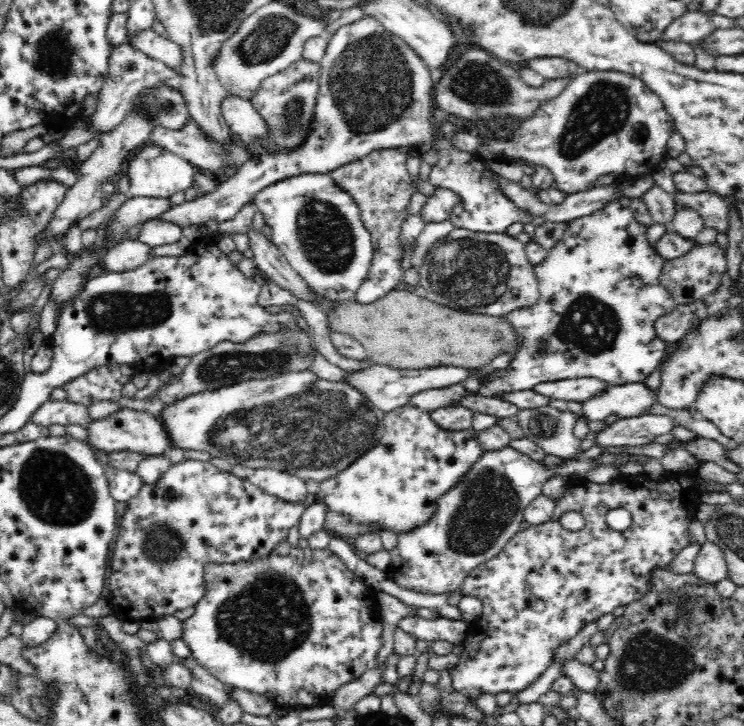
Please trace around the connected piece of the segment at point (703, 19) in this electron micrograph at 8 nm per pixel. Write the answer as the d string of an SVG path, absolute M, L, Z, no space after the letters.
M703 10L686 11L680 18L669 24L668 28L665 28L663 40L688 44L706 40L714 30L710 15Z

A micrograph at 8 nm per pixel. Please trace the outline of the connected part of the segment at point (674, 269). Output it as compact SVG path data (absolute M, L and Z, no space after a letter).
M717 242L695 243L695 247L684 256L667 260L661 272L660 282L672 293L677 305L689 305L713 294L727 272L727 251Z

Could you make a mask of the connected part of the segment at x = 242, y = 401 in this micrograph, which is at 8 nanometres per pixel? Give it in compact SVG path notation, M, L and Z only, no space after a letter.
M311 369L288 370L276 376L244 380L234 386L189 394L164 406L160 415L176 448L206 450L212 457L228 459L232 465L253 469L270 467L290 473L304 483L309 480L321 483L368 452L384 434L384 416L351 384L324 380Z

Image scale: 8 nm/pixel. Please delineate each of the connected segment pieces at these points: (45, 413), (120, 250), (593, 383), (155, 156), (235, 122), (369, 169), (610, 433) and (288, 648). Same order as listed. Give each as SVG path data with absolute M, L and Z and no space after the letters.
M44 401L40 408L36 408L30 416L32 423L41 428L48 428L53 424L62 426L78 425L86 430L95 421L90 417L88 407L70 401Z
M139 239L120 241L104 252L101 258L101 269L112 272L128 272L137 269L154 257L151 250L152 246Z
M579 378L545 382L536 385L533 390L538 394L566 402L579 402L582 404L593 396L603 393L612 384L595 378Z
M147 145L128 163L127 175L130 180L130 197L169 198L176 192L185 191L193 186L197 169L185 158L158 146Z
M228 95L222 104L223 118L239 139L250 146L254 138L268 136L268 126L248 99Z
M397 148L372 151L358 160L332 170L329 176L339 188L348 192L356 201L360 209L360 219L371 236L374 254L372 254L370 270L354 298L359 303L370 304L402 286L404 271L400 262L403 252L398 236L400 236L400 226L408 216L406 206L416 192L407 169L407 153L404 154Z
M665 414L626 417L608 425L598 433L597 446L642 446L656 436L670 433L676 421Z
M286 541L278 544L278 548L270 553L266 560L235 564L208 564L204 580L208 583L206 596L195 605L194 615L183 621L182 640L190 647L197 664L200 664L210 675L230 686L230 688L242 688L242 690L266 696L279 707L284 702L290 702L290 700L300 702L298 700L300 690L304 690L310 696L318 696L318 698L332 696L334 691L342 685L360 678L364 672L376 667L376 655L382 646L380 638L382 638L382 628L384 628L380 613L376 608L376 592L369 589L364 582L361 582L329 549L319 550L308 547L302 550L302 548L292 548Z

